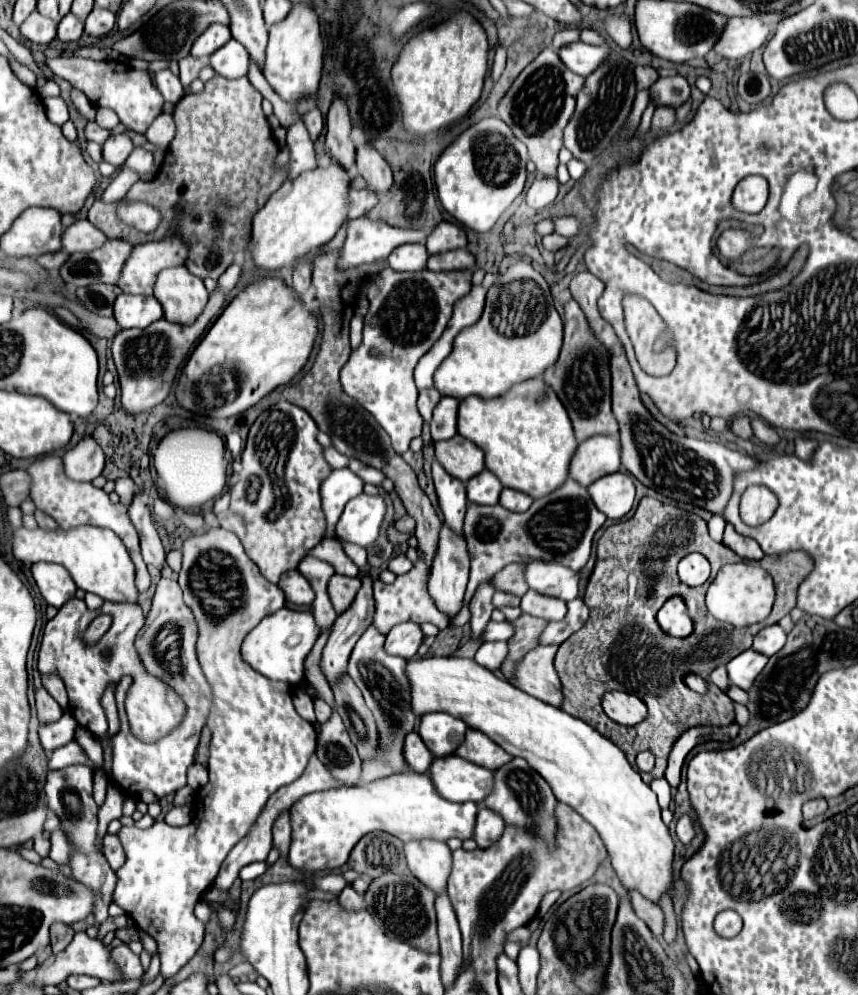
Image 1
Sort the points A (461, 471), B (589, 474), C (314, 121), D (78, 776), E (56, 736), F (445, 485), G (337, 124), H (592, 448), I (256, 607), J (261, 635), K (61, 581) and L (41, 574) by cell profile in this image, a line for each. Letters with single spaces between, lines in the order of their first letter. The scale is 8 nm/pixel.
A
B H
C
D
E
F
G
I
J
K L

